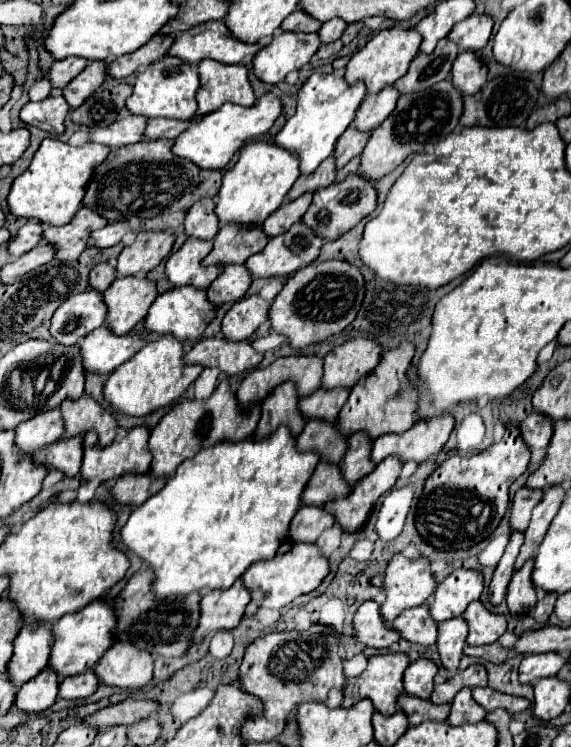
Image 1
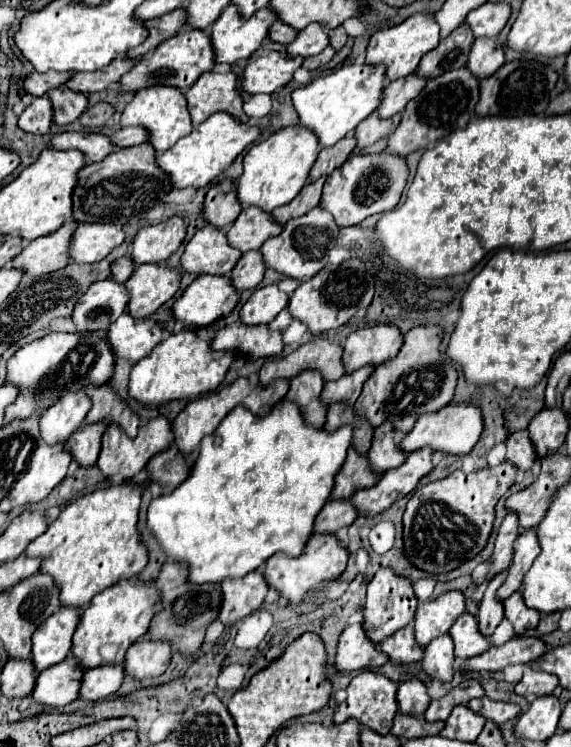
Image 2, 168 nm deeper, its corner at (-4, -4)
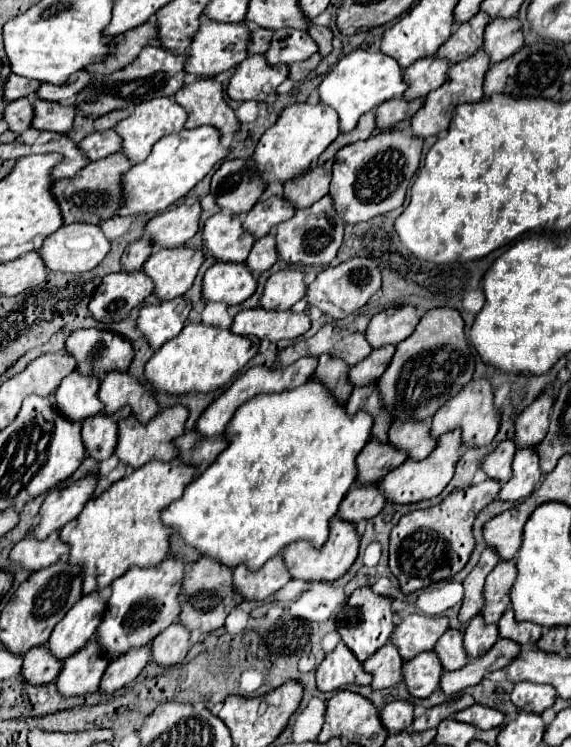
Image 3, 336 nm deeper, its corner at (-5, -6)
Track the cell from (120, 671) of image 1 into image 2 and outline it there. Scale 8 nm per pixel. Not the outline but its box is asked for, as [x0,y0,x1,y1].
[126,637,172,679]

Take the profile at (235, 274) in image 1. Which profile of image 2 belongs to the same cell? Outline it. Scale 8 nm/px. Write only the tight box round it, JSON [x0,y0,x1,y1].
[232,251,266,289]

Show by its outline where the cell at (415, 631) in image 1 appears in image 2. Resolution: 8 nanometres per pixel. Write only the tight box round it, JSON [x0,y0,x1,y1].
[378,623,424,665]

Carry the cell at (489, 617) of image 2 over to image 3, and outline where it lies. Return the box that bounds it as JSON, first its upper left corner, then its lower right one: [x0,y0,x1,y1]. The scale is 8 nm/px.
[463,615,499,657]

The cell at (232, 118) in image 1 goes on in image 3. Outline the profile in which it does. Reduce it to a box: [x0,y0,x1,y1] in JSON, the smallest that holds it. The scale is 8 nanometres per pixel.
[117,125,229,215]

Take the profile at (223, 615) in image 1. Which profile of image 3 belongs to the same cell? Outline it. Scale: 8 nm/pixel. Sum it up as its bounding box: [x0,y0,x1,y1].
[233,555,291,601]

